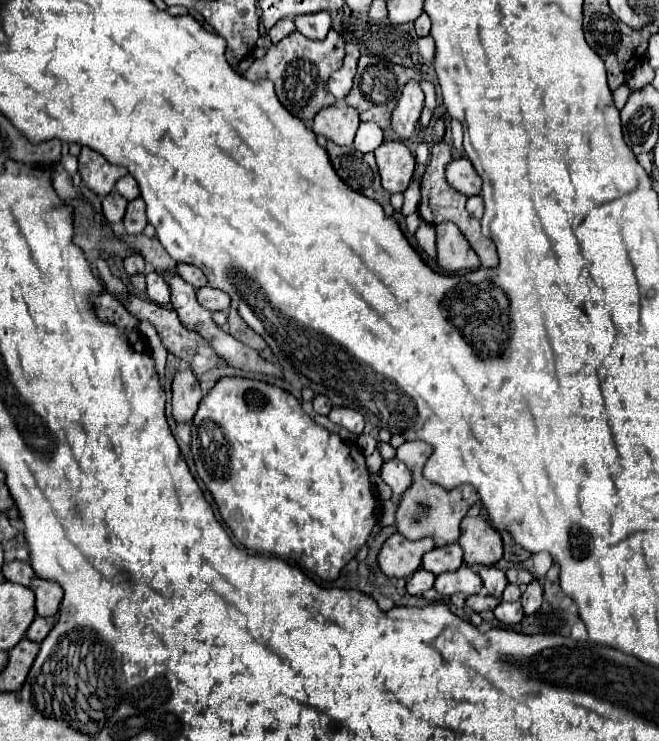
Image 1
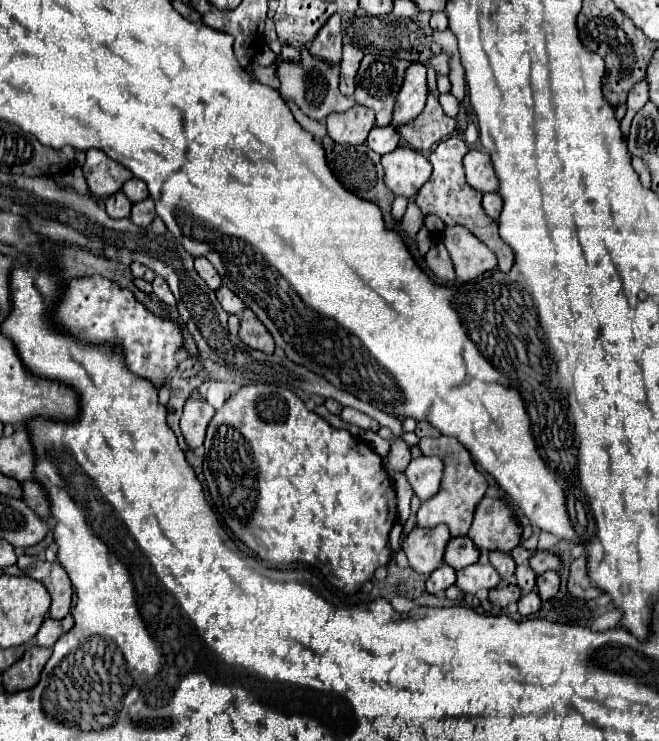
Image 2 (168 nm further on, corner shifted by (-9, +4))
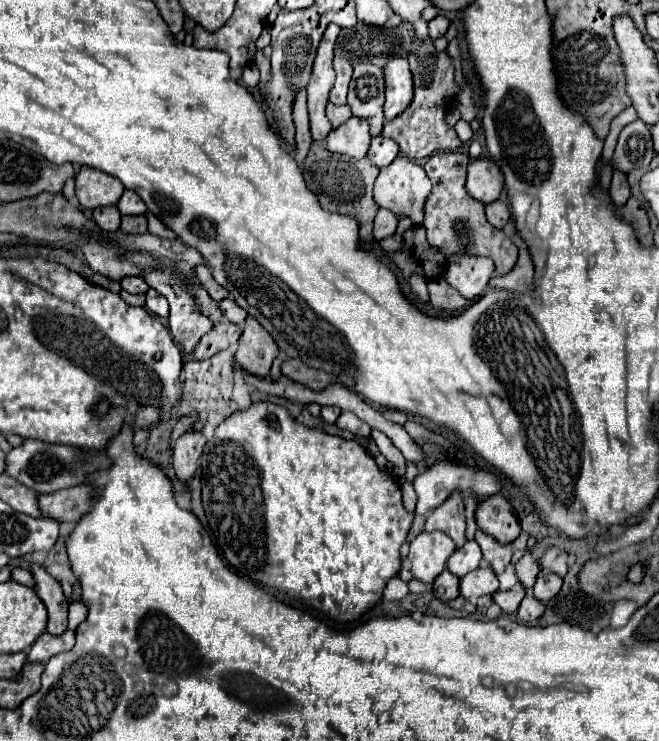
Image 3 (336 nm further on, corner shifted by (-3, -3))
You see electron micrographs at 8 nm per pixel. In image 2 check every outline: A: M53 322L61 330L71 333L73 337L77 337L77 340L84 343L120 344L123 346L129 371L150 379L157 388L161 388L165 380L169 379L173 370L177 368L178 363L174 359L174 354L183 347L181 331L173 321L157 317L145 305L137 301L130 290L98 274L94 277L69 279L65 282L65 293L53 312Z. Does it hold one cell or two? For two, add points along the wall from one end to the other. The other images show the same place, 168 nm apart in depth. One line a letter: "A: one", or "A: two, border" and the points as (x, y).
A: one

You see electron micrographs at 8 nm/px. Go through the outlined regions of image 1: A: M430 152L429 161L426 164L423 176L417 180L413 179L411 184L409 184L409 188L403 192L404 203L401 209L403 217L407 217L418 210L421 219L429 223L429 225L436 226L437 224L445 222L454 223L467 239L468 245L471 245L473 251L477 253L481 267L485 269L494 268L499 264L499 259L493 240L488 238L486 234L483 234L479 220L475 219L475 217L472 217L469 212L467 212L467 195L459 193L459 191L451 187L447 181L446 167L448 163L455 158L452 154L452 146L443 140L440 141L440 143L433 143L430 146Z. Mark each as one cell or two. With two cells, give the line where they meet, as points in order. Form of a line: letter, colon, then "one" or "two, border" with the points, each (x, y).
A: two, border (419, 179), (419, 194), (418, 209)

